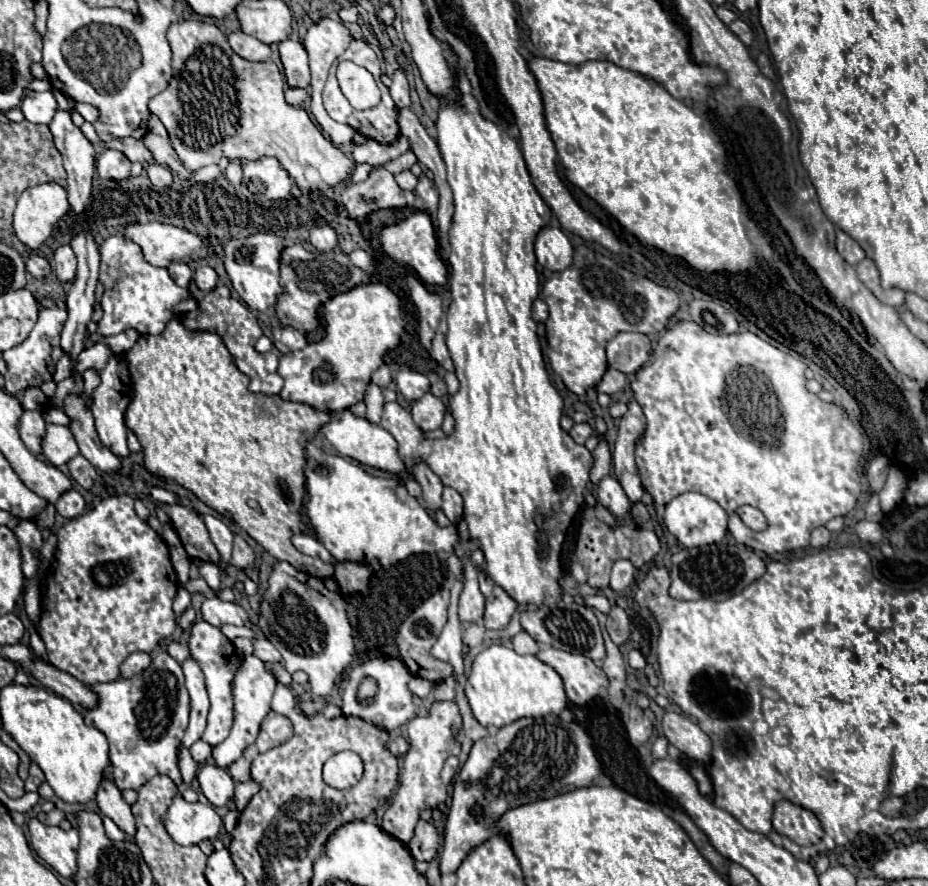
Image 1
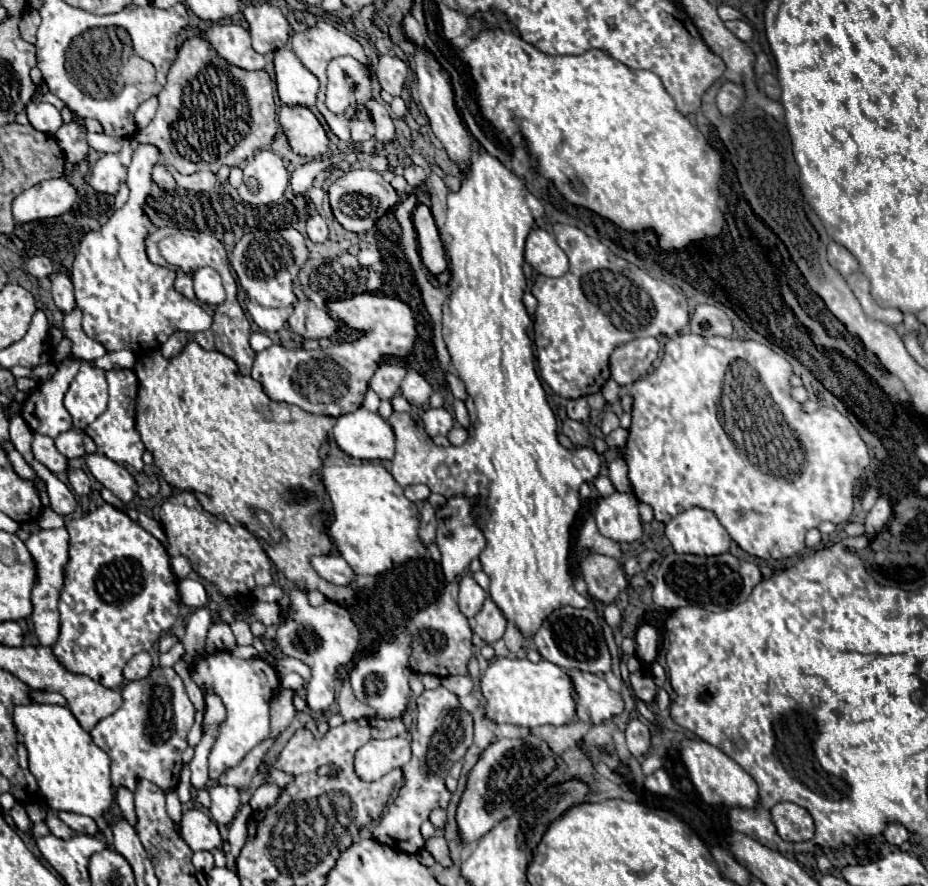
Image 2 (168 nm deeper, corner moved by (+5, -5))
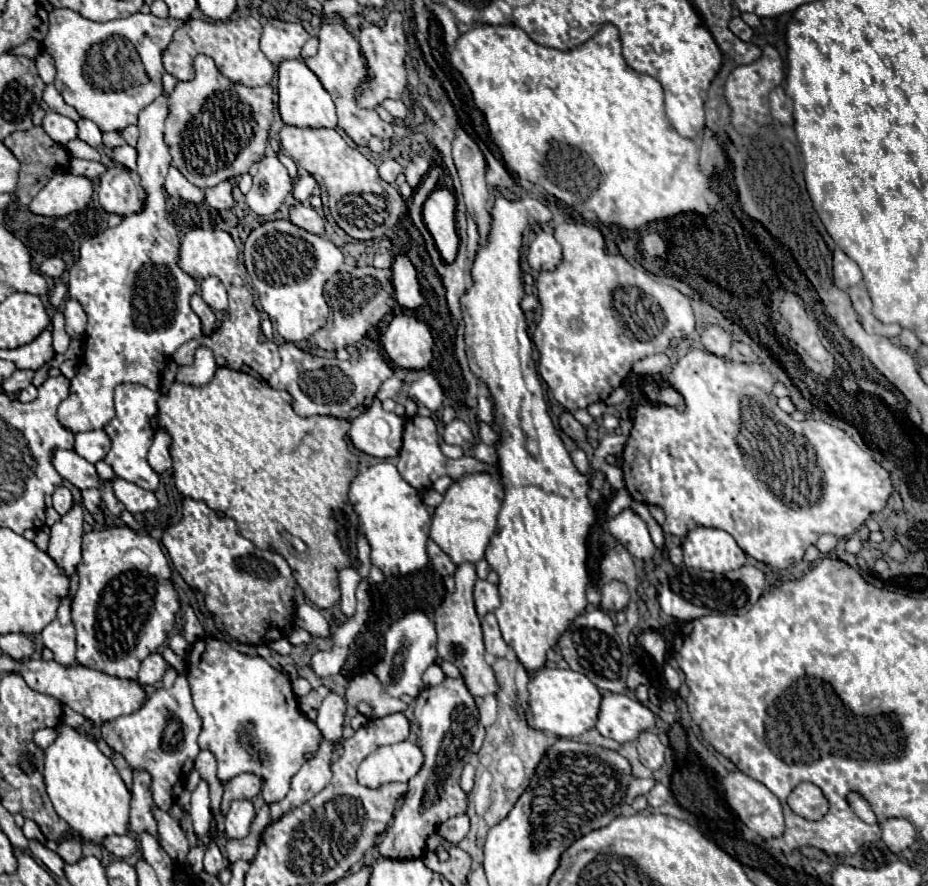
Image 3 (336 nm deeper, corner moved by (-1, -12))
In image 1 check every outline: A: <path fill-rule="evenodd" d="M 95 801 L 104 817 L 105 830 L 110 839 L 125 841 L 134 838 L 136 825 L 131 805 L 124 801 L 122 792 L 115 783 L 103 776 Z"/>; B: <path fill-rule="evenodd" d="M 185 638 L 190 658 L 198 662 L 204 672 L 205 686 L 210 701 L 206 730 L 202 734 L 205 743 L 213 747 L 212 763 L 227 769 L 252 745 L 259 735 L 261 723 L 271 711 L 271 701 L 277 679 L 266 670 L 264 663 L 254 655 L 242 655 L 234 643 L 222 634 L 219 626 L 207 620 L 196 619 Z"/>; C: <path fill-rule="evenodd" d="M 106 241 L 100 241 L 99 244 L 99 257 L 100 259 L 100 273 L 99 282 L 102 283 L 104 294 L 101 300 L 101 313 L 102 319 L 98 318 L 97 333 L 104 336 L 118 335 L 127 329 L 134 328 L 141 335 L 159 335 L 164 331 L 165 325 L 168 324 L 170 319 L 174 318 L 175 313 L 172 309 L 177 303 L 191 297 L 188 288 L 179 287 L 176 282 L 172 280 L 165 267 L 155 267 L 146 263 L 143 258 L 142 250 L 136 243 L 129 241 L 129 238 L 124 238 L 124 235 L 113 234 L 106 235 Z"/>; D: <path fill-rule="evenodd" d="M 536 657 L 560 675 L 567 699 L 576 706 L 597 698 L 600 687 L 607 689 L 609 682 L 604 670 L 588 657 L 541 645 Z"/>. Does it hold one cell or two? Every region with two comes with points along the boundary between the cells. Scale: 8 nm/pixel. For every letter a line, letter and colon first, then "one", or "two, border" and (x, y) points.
A: two, border (104, 818), (108, 817), (111, 819), (128, 838)
B: two, border (244, 655), (231, 681), (234, 718), (227, 735), (213, 748)
C: one
D: one

